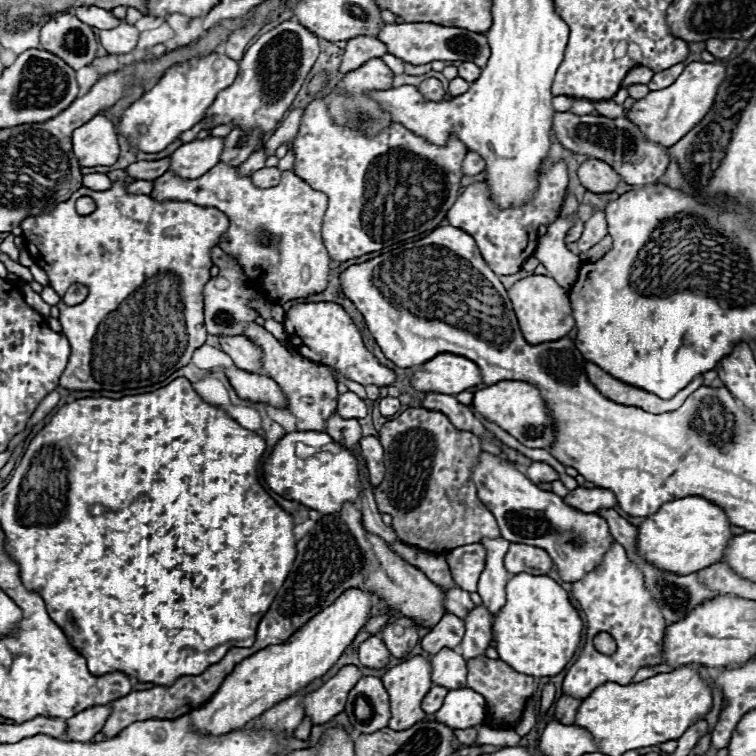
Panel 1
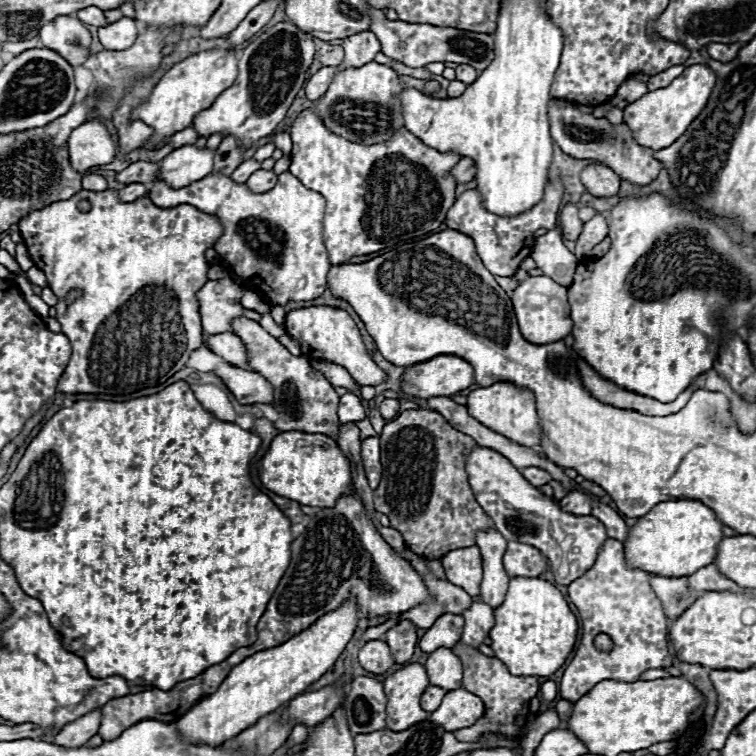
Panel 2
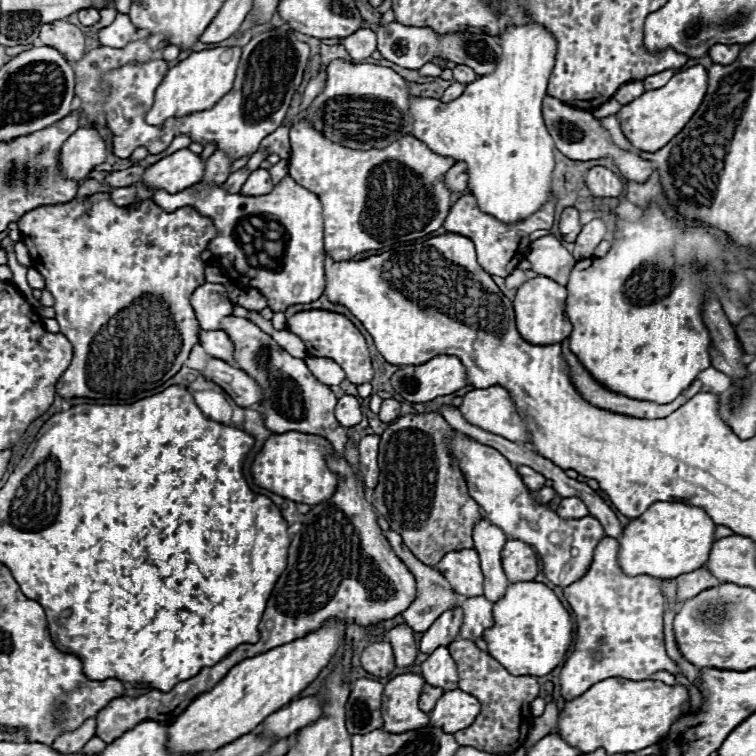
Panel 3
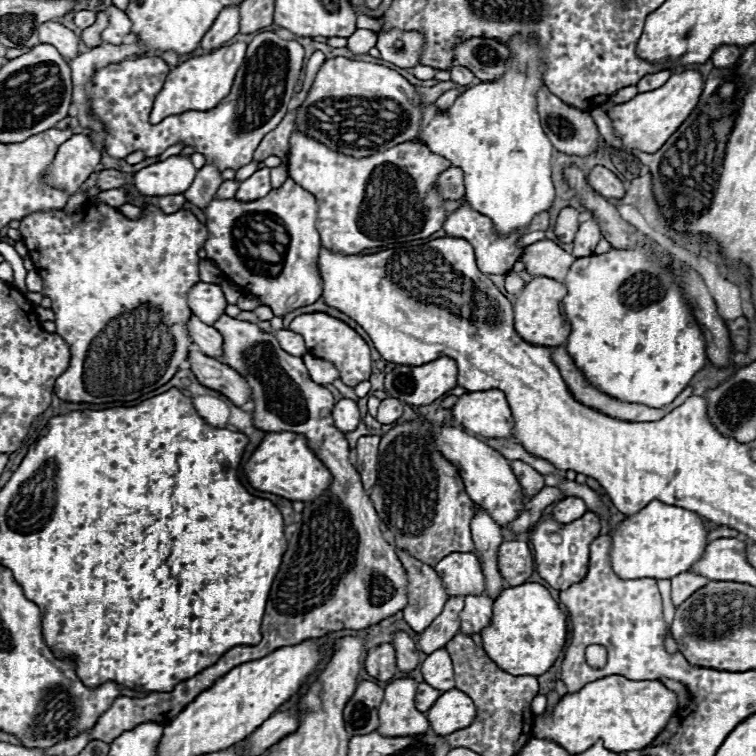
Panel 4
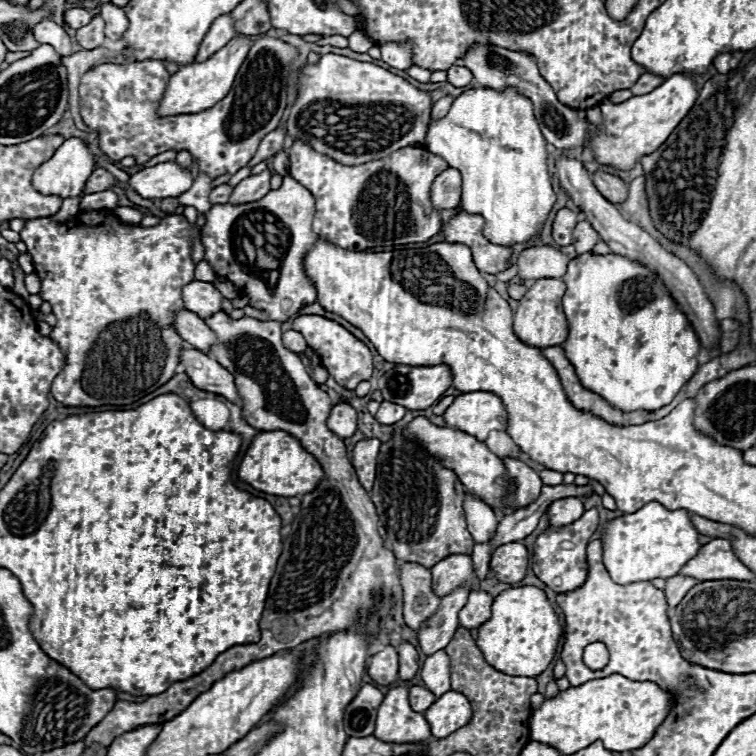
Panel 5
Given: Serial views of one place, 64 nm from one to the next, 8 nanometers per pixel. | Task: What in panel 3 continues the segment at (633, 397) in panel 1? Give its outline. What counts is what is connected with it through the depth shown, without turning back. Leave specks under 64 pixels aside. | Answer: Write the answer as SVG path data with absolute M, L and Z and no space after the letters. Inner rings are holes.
M562 342L562 352L568 360L570 376L572 376L576 390L590 404L594 404L598 408L620 412L626 416L636 416L636 418L664 418L664 416L672 414L674 410L678 410L688 400L684 394L680 394L670 404L656 404L656 402L644 402L644 400L636 400L636 398L616 394L592 378L592 374L582 366L582 362L568 350L568 342Z

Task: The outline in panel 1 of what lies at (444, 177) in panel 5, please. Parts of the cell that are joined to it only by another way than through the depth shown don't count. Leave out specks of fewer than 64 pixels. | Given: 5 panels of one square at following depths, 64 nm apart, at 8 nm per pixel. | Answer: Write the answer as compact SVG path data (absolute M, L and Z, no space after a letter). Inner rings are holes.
M468 152L462 162L462 172L468 176L474 176L474 174L480 174L484 170L484 166L486 166L486 162L484 162L484 158L480 158L480 154Z

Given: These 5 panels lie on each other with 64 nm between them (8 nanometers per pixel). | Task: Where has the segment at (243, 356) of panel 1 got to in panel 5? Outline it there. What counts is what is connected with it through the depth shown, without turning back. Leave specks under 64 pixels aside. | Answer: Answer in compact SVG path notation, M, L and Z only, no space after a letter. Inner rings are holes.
M182 310L182 312L176 316L174 328L178 330L178 334L182 336L184 342L192 344L192 346L198 348L198 350L210 352L210 348L212 348L214 342L216 342L214 332L212 332L212 330L206 326L206 322L204 322L200 316L196 316L194 312Z

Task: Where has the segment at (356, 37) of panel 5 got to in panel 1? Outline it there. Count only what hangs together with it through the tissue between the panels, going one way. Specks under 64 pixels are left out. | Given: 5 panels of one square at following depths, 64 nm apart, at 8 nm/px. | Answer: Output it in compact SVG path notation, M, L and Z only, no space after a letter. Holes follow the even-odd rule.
M372 36L352 38L346 44L346 52L344 52L344 58L342 58L342 64L340 64L340 72L346 74L350 70L356 70L366 60L378 58L378 56L384 56L384 54L388 54L388 48L378 38L372 38Z

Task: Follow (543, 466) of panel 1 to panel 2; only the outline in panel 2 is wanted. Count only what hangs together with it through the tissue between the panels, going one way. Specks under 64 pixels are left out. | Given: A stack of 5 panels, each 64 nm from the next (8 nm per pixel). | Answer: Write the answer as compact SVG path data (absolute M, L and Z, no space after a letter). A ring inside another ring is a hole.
M530 466L530 468L524 468L522 470L524 478L532 484L532 486L542 486L542 484L548 484L552 480L552 476L546 472L546 470L540 470L536 466Z

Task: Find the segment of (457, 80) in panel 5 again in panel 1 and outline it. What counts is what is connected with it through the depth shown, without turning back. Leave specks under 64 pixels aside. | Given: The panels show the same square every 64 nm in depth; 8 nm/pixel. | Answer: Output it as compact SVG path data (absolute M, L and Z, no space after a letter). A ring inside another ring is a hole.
M464 62L462 66L458 66L458 76L468 82L474 82L480 76L480 72L482 72L482 68L476 66L474 62Z

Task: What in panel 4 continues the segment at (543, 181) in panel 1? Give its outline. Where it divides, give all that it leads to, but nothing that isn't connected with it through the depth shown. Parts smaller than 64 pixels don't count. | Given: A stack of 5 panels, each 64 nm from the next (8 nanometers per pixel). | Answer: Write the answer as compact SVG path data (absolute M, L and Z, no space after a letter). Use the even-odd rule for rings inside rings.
M462 202L444 222L444 230L446 230L446 236L452 236L452 238L464 238L468 240L472 246L474 246L474 252L476 252L476 262L478 262L478 268L484 272L484 274L502 274L506 276L512 266L520 260L522 256L522 248L518 248L518 240L528 234L528 232L534 232L534 230L546 230L550 224L550 212L544 212L544 214L538 214L524 230L516 230L516 234L496 234L496 228L492 226L492 220L490 218L484 218L484 214L476 214L476 210L472 210L468 206L468 202Z

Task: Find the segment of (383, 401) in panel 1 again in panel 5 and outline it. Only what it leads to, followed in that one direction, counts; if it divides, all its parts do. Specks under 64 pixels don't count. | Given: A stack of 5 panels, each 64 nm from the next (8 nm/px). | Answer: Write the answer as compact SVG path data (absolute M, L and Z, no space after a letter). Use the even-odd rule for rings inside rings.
M384 400L384 402L380 404L380 410L376 412L376 420L378 420L380 424L394 424L394 422L402 420L404 412L406 412L404 406L394 404L394 402L386 402L386 400Z

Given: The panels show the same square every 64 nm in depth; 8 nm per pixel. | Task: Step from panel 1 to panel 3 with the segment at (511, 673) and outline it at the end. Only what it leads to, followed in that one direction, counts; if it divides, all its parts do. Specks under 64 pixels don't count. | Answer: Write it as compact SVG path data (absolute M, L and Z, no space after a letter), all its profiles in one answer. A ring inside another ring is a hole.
M454 640L448 646L452 658L458 664L458 688L476 696L482 704L482 710L476 718L476 722L464 730L454 732L454 738L458 744L474 746L478 750L490 752L490 754L510 754L516 750L516 742L520 740L520 726L524 726L524 732L528 732L534 716L530 714L530 702L538 696L540 686L534 676L512 676L506 672L500 662L496 662L490 654L476 648L470 640Z

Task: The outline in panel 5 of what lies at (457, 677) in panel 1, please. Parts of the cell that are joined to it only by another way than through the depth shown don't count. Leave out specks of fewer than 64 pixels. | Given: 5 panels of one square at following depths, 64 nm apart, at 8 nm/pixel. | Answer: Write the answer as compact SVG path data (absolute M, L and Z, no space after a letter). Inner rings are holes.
M438 650L434 654L430 654L422 668L420 668L420 676L426 684L428 690L432 690L436 696L446 694L452 686L450 686L450 660L448 654L444 650Z

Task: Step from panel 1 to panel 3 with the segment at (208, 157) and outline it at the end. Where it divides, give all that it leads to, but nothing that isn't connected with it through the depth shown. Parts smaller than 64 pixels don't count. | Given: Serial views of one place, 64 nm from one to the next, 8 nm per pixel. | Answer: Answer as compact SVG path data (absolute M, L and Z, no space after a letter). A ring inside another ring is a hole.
M182 148L160 162L152 164L144 172L144 186L146 188L162 188L168 192L180 192L188 186L194 186L200 182L206 170L206 160L202 160L198 154L194 154L188 148Z

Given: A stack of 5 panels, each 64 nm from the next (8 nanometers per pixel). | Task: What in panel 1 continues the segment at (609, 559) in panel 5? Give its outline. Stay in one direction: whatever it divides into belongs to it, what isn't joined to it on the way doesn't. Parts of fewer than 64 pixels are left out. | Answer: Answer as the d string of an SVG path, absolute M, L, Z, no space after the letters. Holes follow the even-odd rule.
M686 496L666 502L656 514L638 526L638 550L658 568L674 574L690 574L722 562L728 542L734 538L726 512L700 496Z

